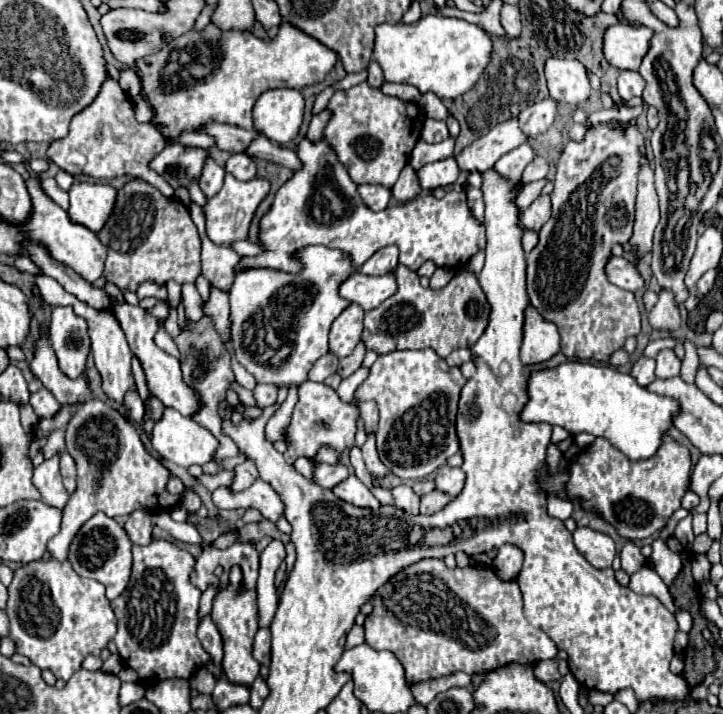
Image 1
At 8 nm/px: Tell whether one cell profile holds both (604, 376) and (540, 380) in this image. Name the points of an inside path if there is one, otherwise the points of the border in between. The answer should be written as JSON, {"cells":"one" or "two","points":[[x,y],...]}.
{"cells":"one","points":[[597,387]]}

